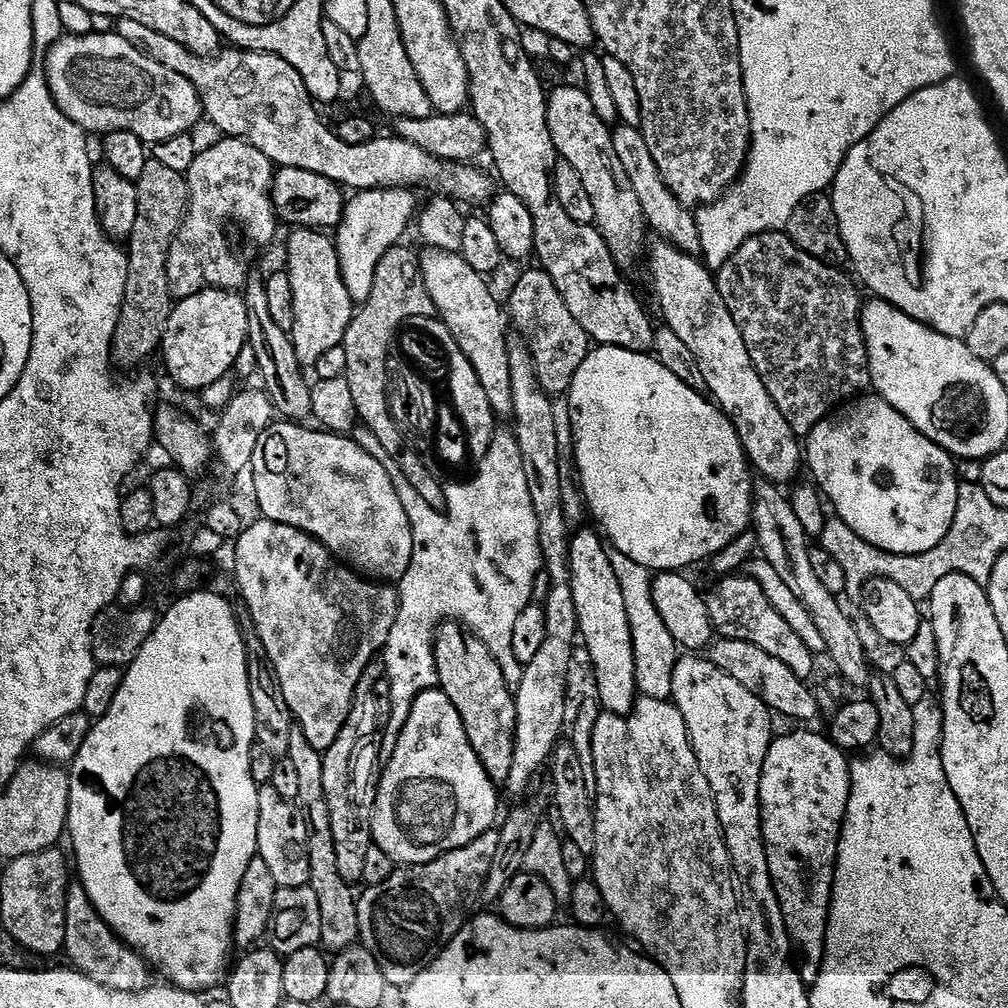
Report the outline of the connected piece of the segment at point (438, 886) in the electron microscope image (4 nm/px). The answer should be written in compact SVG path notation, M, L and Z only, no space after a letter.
M499 831L484 832L474 842L462 846L458 850L439 856L429 864L413 864L400 866L392 876L380 885L365 887L358 896L358 926L360 927L359 943L377 960L385 982L397 990L403 990L411 984L412 979L442 955L448 943L460 933L460 927L469 919L468 907L472 899L481 895L484 880L493 865L494 854L497 853Z

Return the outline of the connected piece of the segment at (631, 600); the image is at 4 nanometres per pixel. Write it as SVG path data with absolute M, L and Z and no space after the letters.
M619 554L612 556L612 565L618 574L618 582L626 598L626 610L632 617L632 645L636 662L636 690L645 700L672 699L674 686L674 670L678 659L678 645L670 630L666 630L666 622L662 622L662 614L658 614L658 606L652 593L653 573L628 556Z

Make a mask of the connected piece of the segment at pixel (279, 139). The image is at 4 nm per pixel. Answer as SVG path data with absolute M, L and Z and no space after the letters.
M120 20L118 26L120 26L118 34L126 38L126 42L130 42L147 56L154 58L154 62L166 66L166 70L174 70L174 74L182 74L182 78L189 80L200 91L200 99L204 102L207 119L212 119L213 126L220 131L220 134L253 144L280 168L310 170L314 174L322 174L330 178L335 184L348 190L403 188L416 186L412 184L432 184L440 176L440 184L446 190L444 192L457 201L465 200L468 204L484 206L493 199L493 177L491 175L488 177L480 168L472 168L476 166L471 163L456 162L451 166L445 166L426 150L399 138L391 138L392 140L368 138L363 144L348 144L340 139L333 129L331 132L324 125L323 118L316 113L317 105L306 90L302 74L298 74L298 70L294 70L294 66L290 66L290 62L283 60L280 56L273 56L266 52L224 50L215 56L202 57L188 50L186 46L182 46L182 42L174 42L174 38L166 38L166 34L158 34L158 30L146 30L146 26L142 26L139 22Z

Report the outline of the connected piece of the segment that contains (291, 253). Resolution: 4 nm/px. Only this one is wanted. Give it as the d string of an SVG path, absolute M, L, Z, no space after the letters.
M296 228L293 233L286 243L287 274L293 286L293 312L296 315L290 337L301 367L312 370L326 350L343 345L354 315L354 303L343 281L335 239L314 228Z

